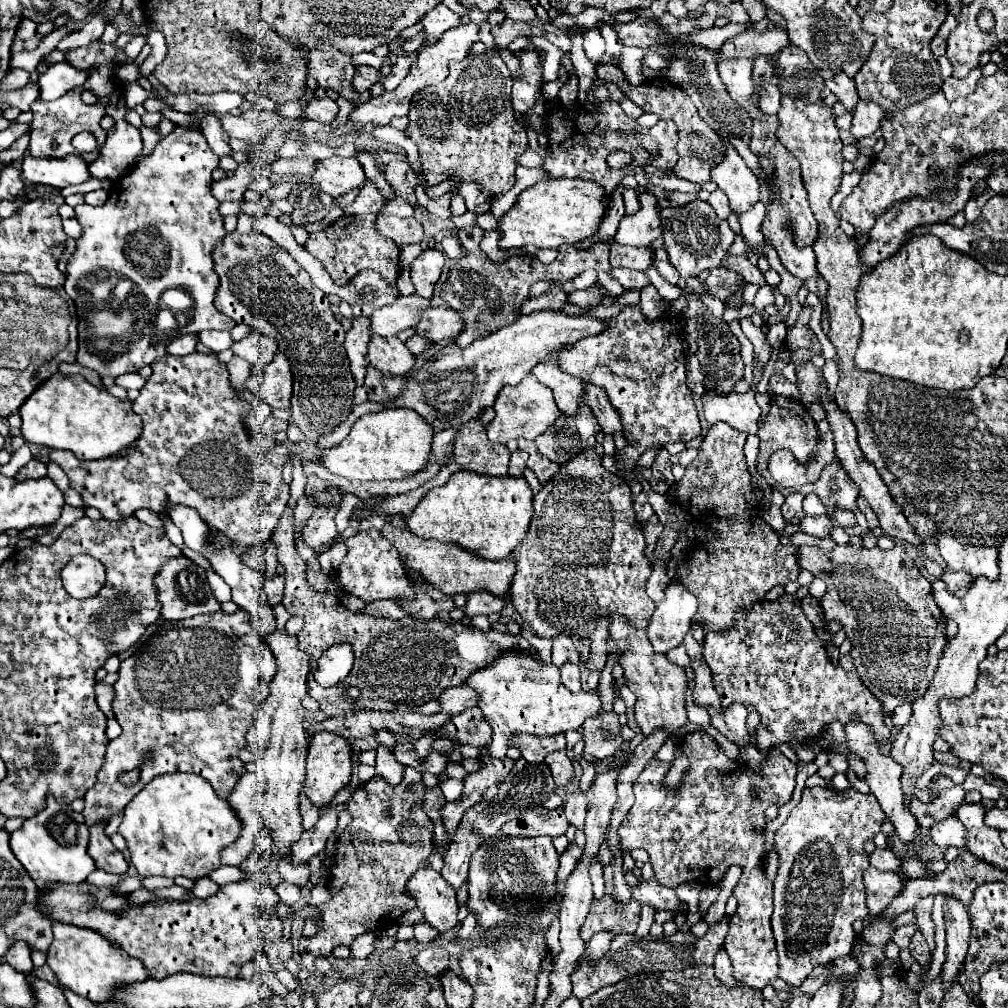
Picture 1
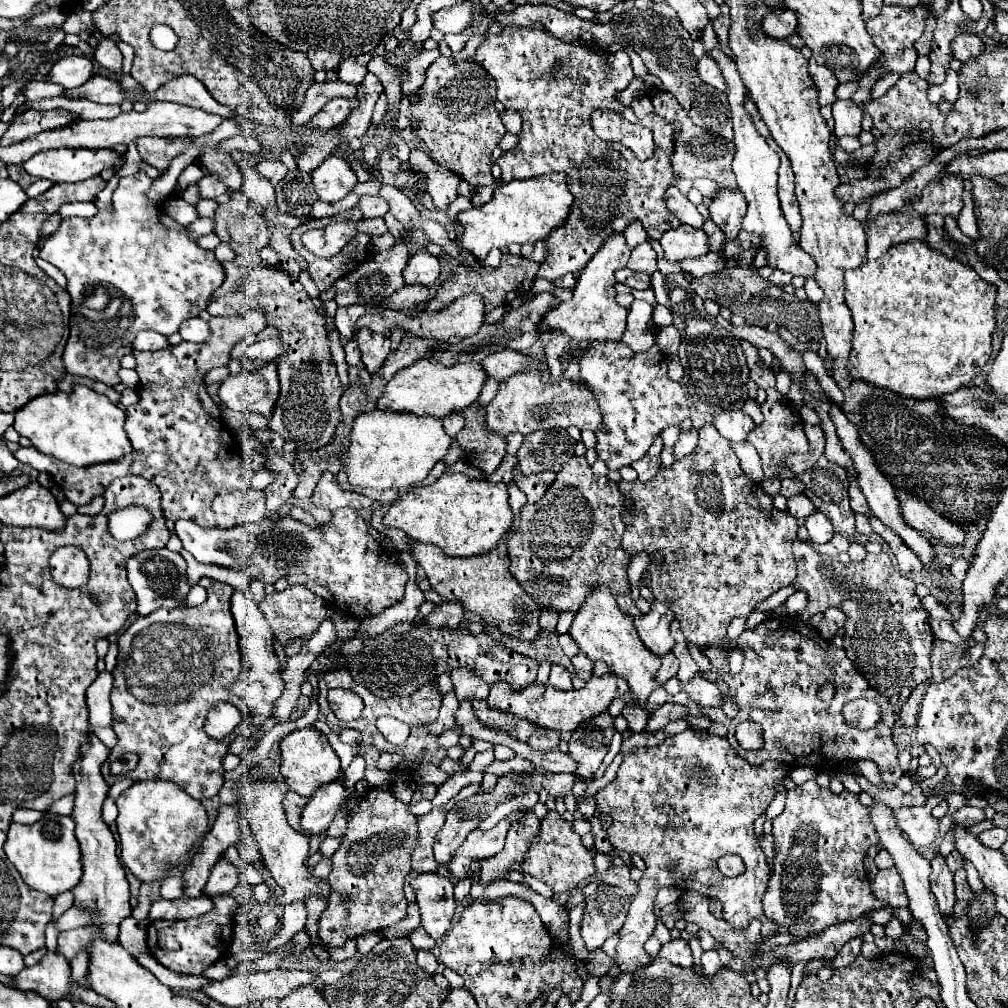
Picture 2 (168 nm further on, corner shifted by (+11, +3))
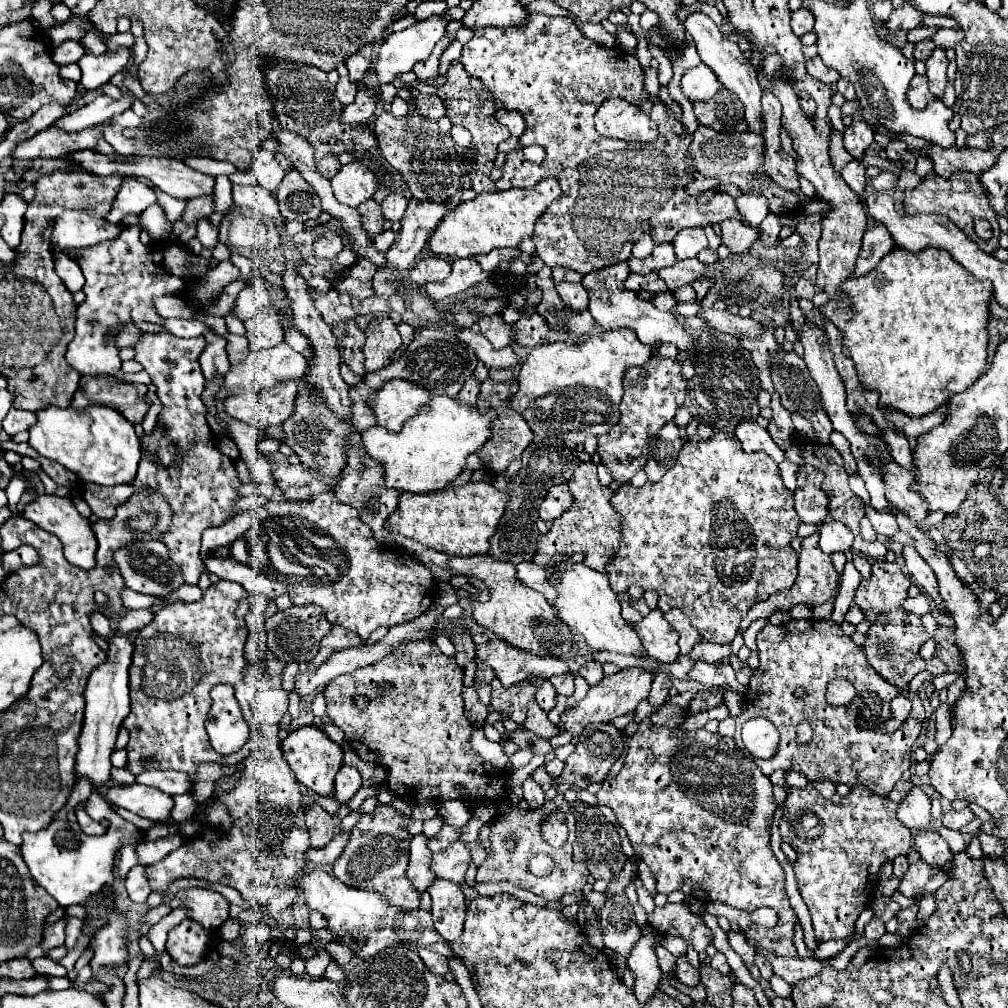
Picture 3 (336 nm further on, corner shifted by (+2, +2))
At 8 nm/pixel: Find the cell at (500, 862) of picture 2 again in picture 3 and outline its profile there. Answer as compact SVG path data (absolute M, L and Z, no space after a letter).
M531 776L525 780L523 790L525 790L525 800L531 804L531 808L539 808L545 802L545 794L543 794L541 786Z

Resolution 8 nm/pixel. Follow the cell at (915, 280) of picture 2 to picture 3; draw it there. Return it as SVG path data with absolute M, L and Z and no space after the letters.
M895 248L885 258L881 258L877 268L873 268L867 276L845 280L839 288L841 288L841 296L837 300L831 298L827 304L820 307L820 311L827 320L831 320L839 328L839 332L843 336L843 354L855 362L855 370L857 370L861 386L865 390L879 392L879 408L895 408L903 414L917 416L917 418L925 416L925 414L937 410L941 404L945 404L949 400L949 396L953 396L957 392L965 392L985 372L987 342L989 342L989 334L987 334L989 306L987 304L989 304L989 298L993 296L993 284L989 280L973 278L969 272L963 270L961 264L953 262L949 252L945 252L941 248L925 248L921 252L909 252L903 248Z

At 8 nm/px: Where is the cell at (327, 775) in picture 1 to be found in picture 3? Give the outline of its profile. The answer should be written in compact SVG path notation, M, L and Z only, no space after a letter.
M303 726L299 730L289 732L289 736L281 742L281 750L289 768L295 772L297 780L303 786L307 786L319 796L333 796L333 778L343 764L343 750L339 744L329 740L329 736L321 728Z

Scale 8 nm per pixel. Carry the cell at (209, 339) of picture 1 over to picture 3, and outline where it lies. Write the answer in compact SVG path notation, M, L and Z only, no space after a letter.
M165 318L163 328L165 328L165 332L179 336L179 338L195 338L195 336L203 334L205 324L195 320L195 318L189 318L189 320L185 320L185 318Z

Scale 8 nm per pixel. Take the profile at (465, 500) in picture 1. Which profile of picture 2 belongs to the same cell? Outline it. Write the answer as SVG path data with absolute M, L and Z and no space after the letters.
M444 473L432 485L408 491L384 515L388 527L398 527L420 543L438 545L450 557L488 553L512 527L512 521L514 513L508 503L508 487L486 479L470 479L464 473Z

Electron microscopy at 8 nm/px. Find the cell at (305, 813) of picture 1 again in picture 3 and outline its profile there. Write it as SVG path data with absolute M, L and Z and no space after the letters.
M319 804L307 806L305 810L305 822L311 834L311 846L313 848L325 848L335 834L335 822L329 812L325 812Z

